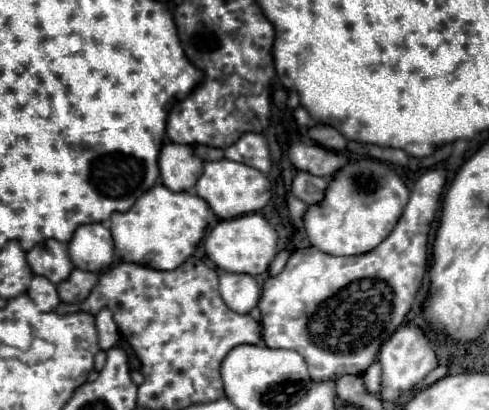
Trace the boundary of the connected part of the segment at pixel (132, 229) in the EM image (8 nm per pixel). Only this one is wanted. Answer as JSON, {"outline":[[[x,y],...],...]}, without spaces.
{"outline":[[[153,185],[125,213],[113,213],[109,229],[113,233],[115,253],[127,261],[157,271],[171,271],[185,263],[205,235],[209,205],[193,193],[175,193],[165,185]]]}

